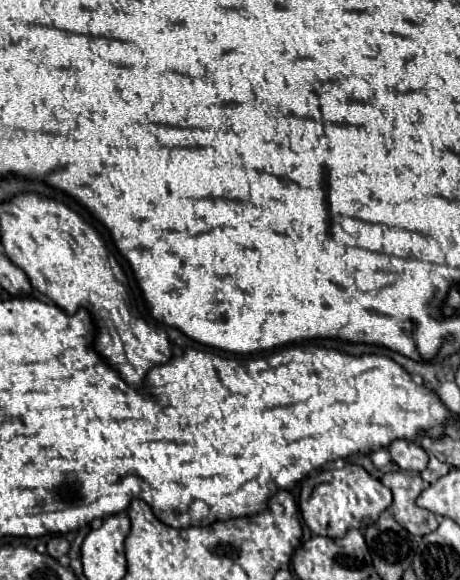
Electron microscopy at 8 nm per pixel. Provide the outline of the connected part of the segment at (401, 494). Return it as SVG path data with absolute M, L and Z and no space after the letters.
M393 471L381 477L381 483L391 489L391 513L395 521L413 535L427 535L437 529L437 519L431 511L417 507L415 499L423 491L423 479L407 471Z

